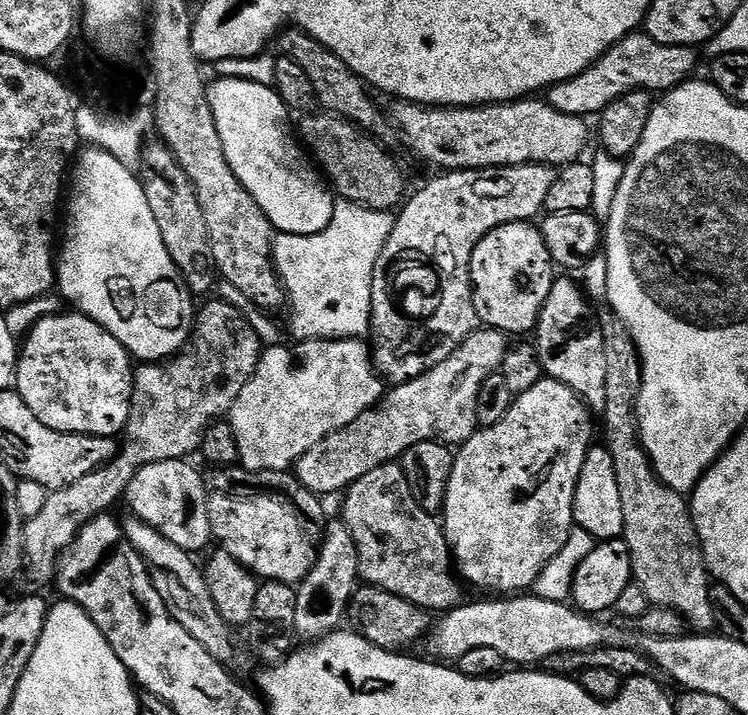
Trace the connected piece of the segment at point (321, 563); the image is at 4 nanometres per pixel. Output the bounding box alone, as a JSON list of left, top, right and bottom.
[295,519,361,642]

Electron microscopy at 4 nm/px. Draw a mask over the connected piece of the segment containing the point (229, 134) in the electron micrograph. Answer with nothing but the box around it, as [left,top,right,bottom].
[208,77,334,236]

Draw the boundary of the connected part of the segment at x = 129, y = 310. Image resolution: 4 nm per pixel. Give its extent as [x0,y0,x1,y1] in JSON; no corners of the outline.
[56,147,197,362]

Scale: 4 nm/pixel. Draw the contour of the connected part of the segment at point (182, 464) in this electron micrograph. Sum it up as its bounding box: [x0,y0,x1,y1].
[126,460,214,554]

